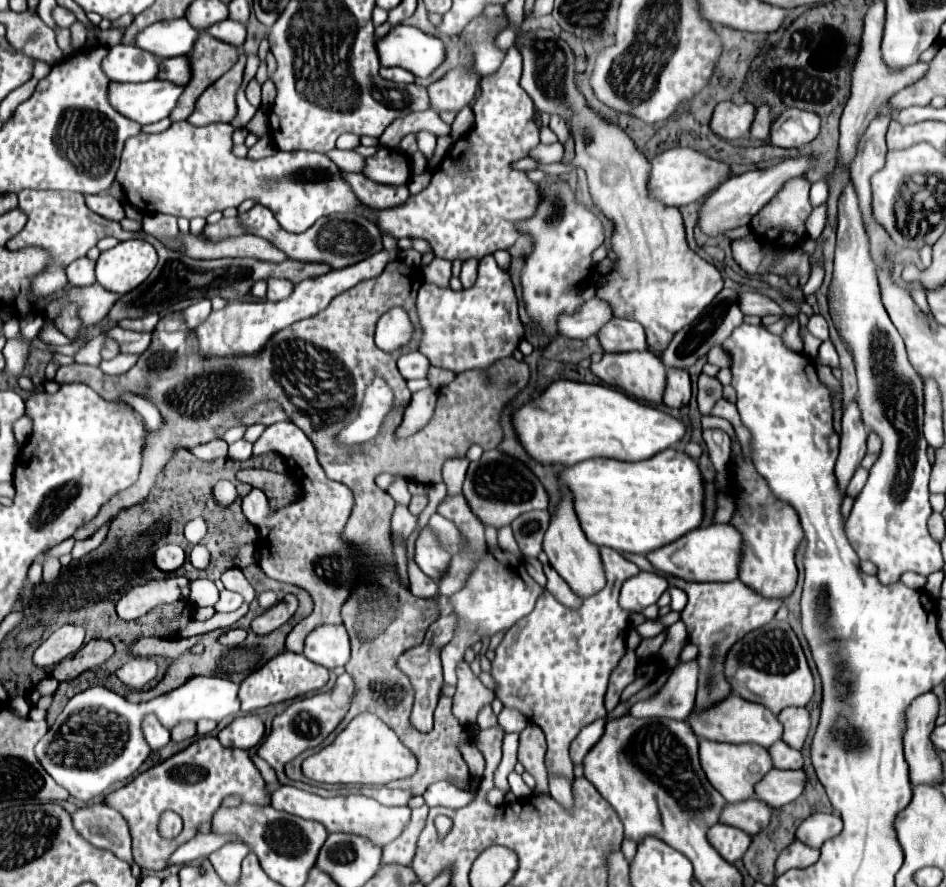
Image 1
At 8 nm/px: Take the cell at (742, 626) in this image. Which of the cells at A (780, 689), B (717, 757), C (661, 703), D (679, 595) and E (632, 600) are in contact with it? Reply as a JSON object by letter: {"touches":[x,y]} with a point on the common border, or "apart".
{"A":{"touches":[731,647]},"B":"apart","C":{"touches":[696,683]},"D":{"touches":[685,593]},"E":{"touches":[666,580]}}

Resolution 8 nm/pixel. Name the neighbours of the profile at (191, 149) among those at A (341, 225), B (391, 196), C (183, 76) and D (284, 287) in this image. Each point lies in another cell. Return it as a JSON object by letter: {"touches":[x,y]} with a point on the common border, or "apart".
{"A":{"touches":[307,228]},"B":{"touches":[350,186]},"C":"apart","D":"apart"}

